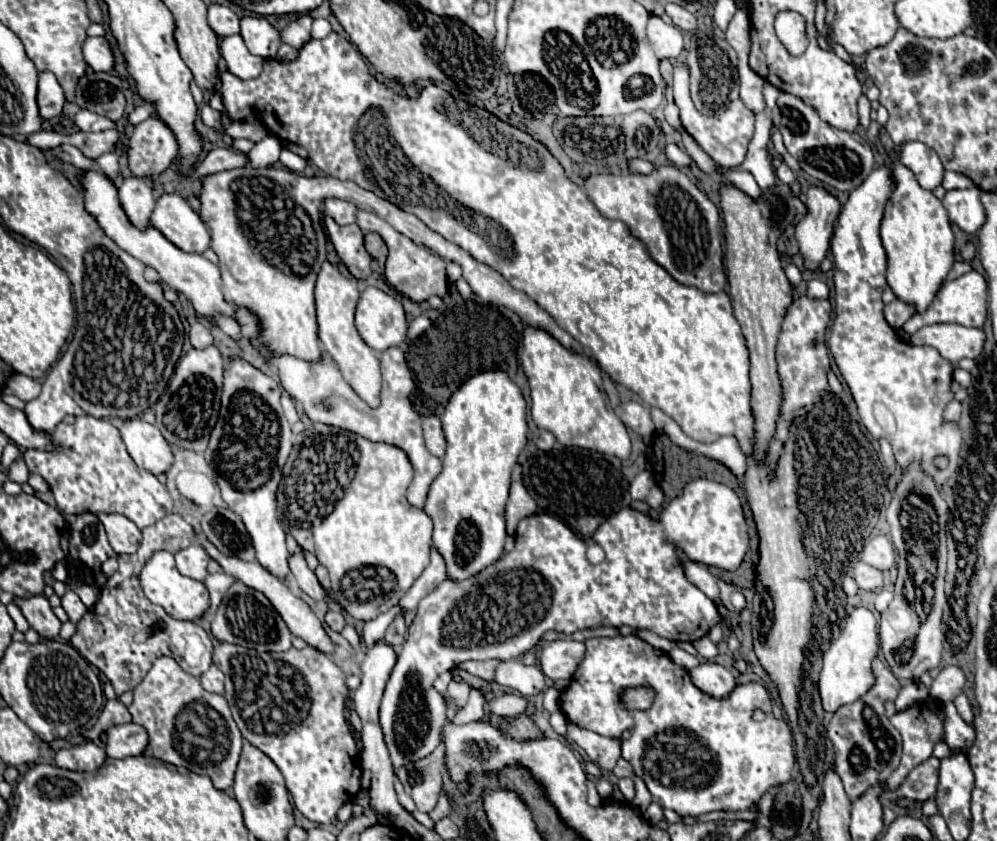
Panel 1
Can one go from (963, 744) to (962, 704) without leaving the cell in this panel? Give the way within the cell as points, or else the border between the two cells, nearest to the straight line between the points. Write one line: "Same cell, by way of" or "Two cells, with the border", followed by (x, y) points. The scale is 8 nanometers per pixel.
Two cells, with the border (953, 701), (953, 703), (956, 705), (958, 714), (962, 717), (962, 720), (964, 720), (966, 724), (973, 725)

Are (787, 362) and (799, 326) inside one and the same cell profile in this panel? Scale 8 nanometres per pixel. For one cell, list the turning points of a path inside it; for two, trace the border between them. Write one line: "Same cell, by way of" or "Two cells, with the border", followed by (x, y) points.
Same cell, by way of (787, 339), (794, 335)

